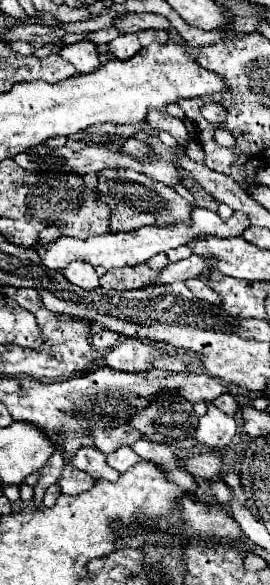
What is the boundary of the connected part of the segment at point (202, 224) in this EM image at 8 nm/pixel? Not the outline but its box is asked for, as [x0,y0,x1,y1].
[36,208,246,270]

